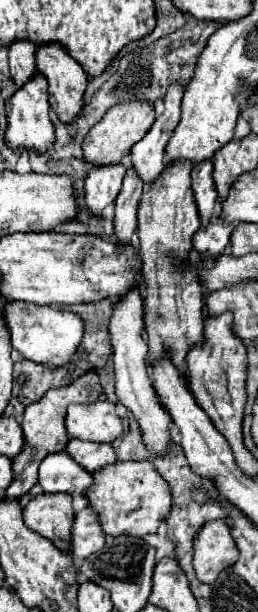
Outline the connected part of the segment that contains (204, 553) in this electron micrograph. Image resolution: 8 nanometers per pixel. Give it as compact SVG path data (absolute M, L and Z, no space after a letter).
M226 521L206 523L194 541L194 571L202 583L212 583L224 569L238 561L238 547Z

